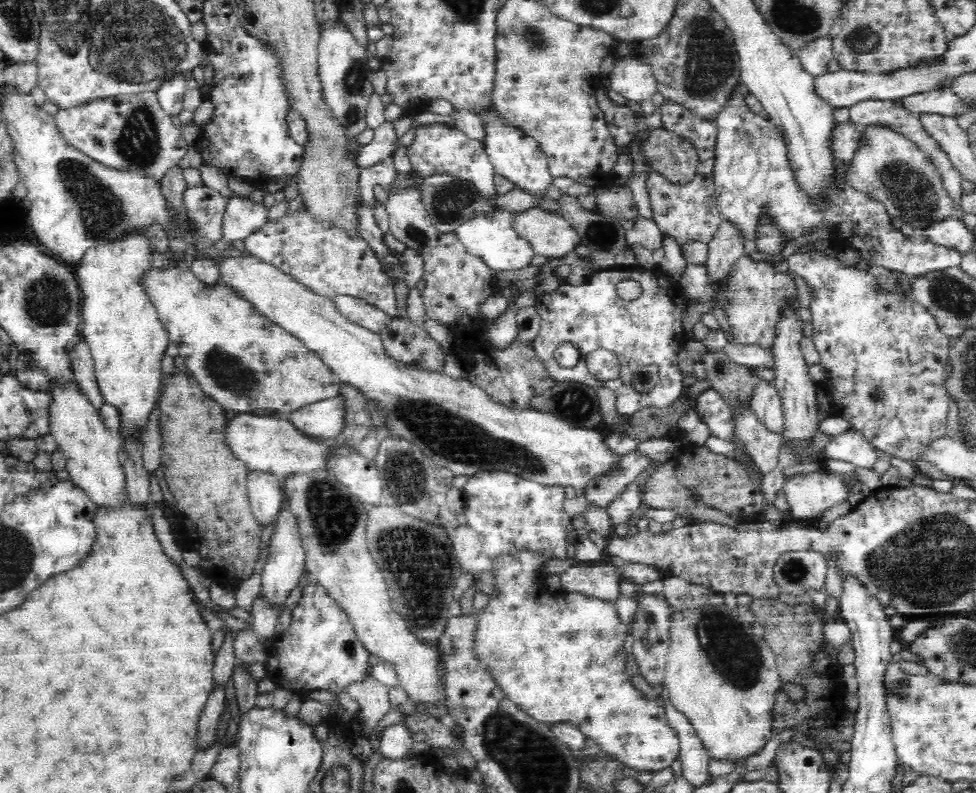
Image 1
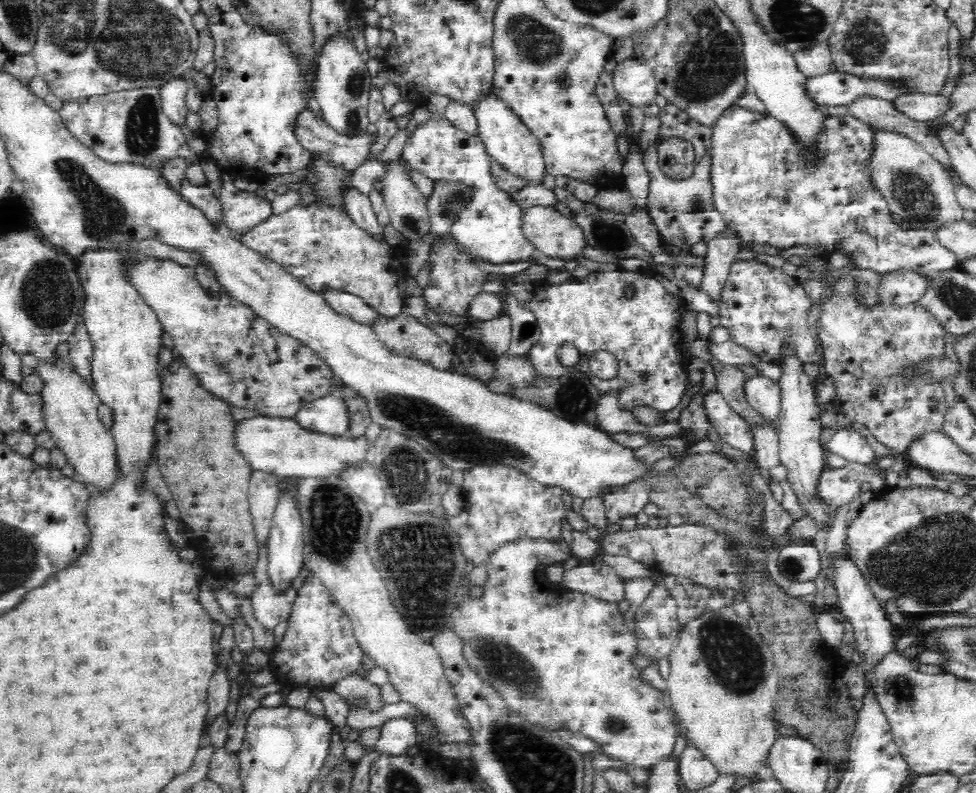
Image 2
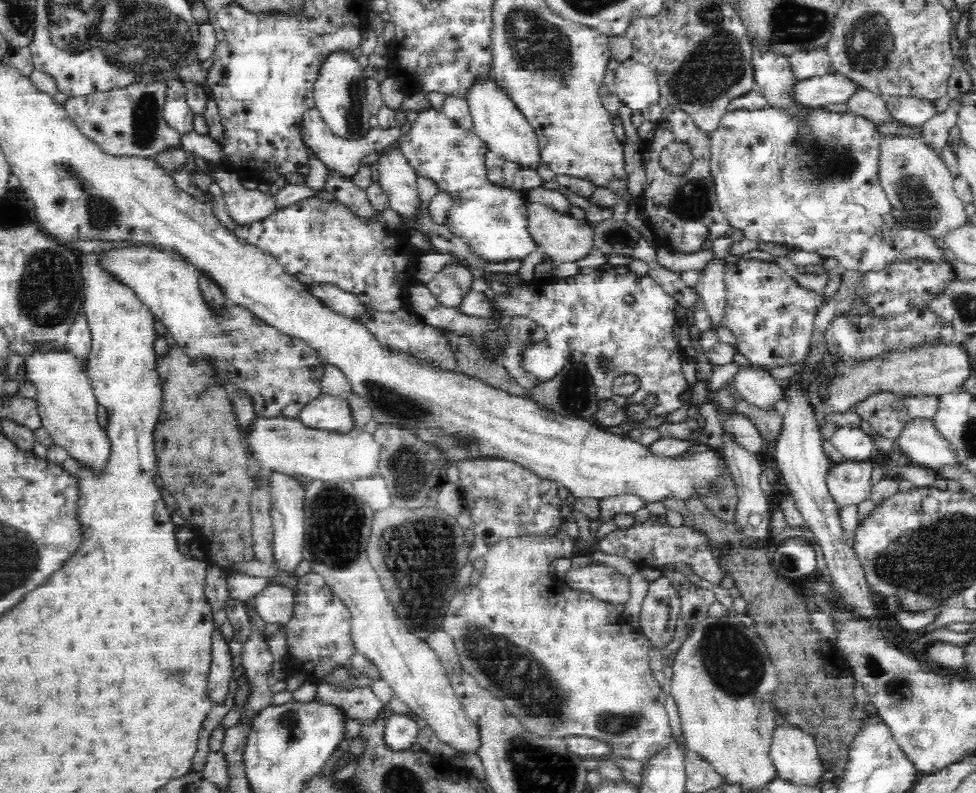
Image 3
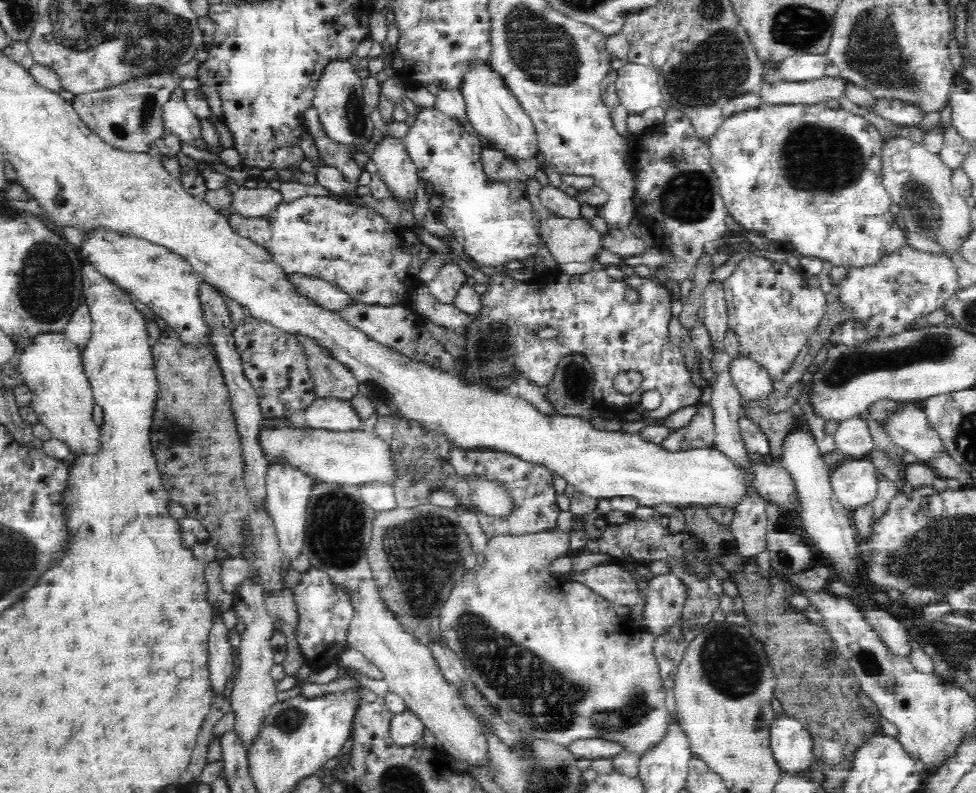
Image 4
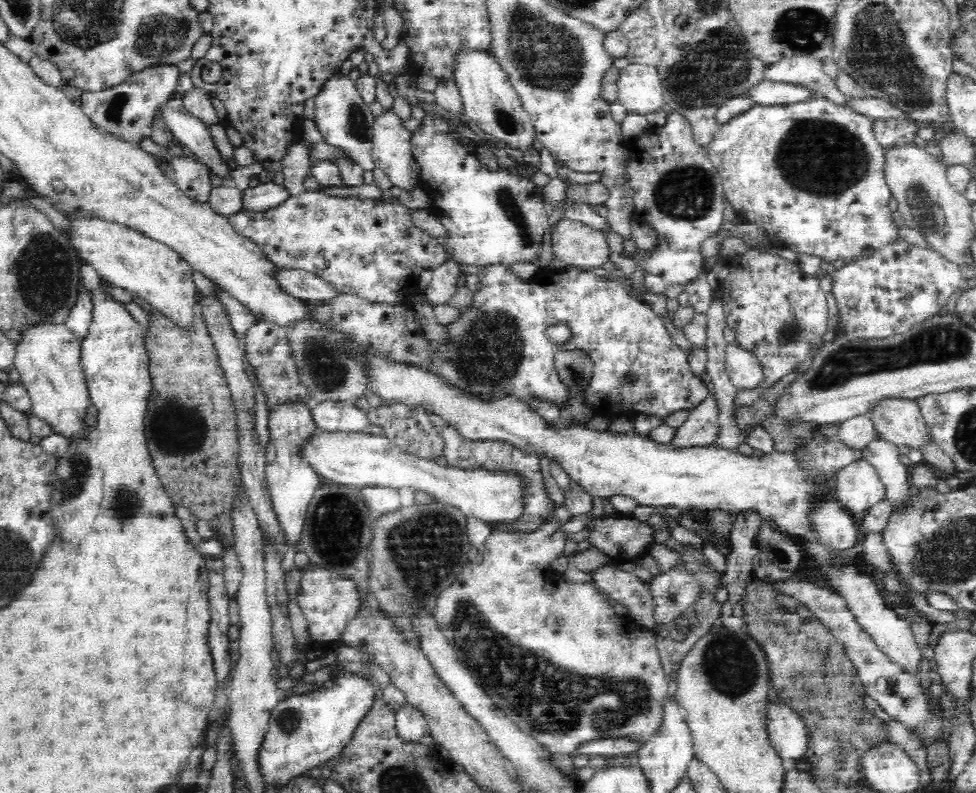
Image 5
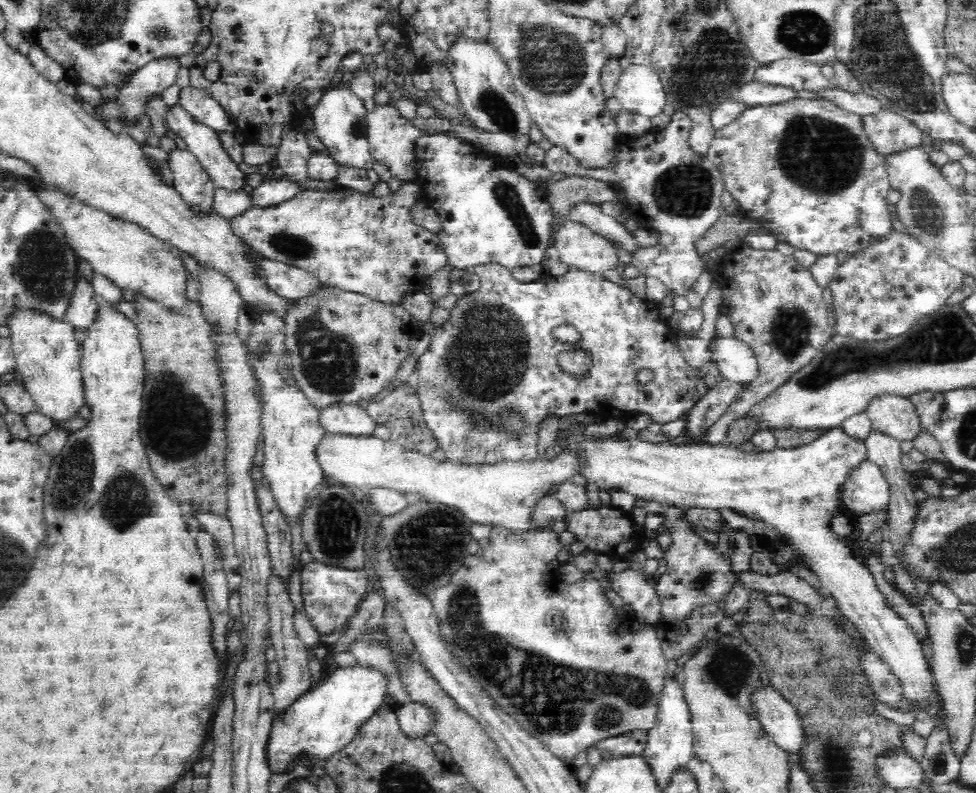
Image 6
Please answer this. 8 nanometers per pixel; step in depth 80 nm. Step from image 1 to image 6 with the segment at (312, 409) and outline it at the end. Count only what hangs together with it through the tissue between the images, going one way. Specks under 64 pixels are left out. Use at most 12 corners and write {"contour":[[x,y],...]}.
{"contour":[[357,404],[320,410],[328,434],[373,436],[376,421]]}

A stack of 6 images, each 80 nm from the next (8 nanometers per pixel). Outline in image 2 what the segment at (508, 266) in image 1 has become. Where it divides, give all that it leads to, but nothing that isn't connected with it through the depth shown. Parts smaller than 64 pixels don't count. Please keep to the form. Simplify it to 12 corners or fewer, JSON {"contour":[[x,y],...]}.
{"contour":[[418,123],[400,158],[469,189],[450,237],[491,264],[529,260],[523,208],[477,134]]}

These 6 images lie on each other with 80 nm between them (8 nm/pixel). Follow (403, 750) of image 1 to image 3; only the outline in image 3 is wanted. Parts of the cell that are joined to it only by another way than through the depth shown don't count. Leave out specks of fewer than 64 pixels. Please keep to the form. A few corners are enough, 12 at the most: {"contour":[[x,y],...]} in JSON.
{"contour":[[408,714],[386,719],[384,741],[401,751],[417,742],[419,726]]}

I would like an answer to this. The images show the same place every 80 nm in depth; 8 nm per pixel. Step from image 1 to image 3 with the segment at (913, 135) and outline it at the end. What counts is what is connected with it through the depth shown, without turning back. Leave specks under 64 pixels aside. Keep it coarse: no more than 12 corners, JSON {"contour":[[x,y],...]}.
{"contour":[[858,87],[846,103],[849,111],[876,125],[895,122],[884,98]]}

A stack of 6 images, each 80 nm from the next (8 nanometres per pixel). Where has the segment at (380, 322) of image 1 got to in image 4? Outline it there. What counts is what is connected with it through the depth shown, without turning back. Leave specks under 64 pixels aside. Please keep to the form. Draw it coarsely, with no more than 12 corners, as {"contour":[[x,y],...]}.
{"contour":[[285,274],[296,295],[324,309],[339,309],[350,298],[327,280]]}

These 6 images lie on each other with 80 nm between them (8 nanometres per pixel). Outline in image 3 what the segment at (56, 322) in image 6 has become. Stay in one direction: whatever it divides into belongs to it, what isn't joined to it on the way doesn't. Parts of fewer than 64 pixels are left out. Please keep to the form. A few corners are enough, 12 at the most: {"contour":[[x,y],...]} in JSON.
{"contour":[[40,344],[21,378],[41,426],[99,471],[110,452],[85,364]]}

